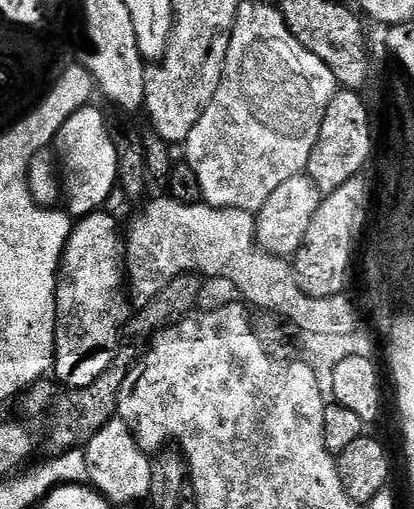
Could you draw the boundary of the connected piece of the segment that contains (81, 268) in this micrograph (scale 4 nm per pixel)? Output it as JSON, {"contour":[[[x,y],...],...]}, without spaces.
{"contour":[[[107,211],[90,213],[71,228],[70,239],[62,257],[56,291],[56,327],[54,328],[54,368],[52,377],[57,384],[67,389],[83,389],[100,375],[110,373],[118,350],[123,344],[122,328],[131,320],[131,298],[128,296],[128,274],[126,272],[126,242],[124,229]]]}

